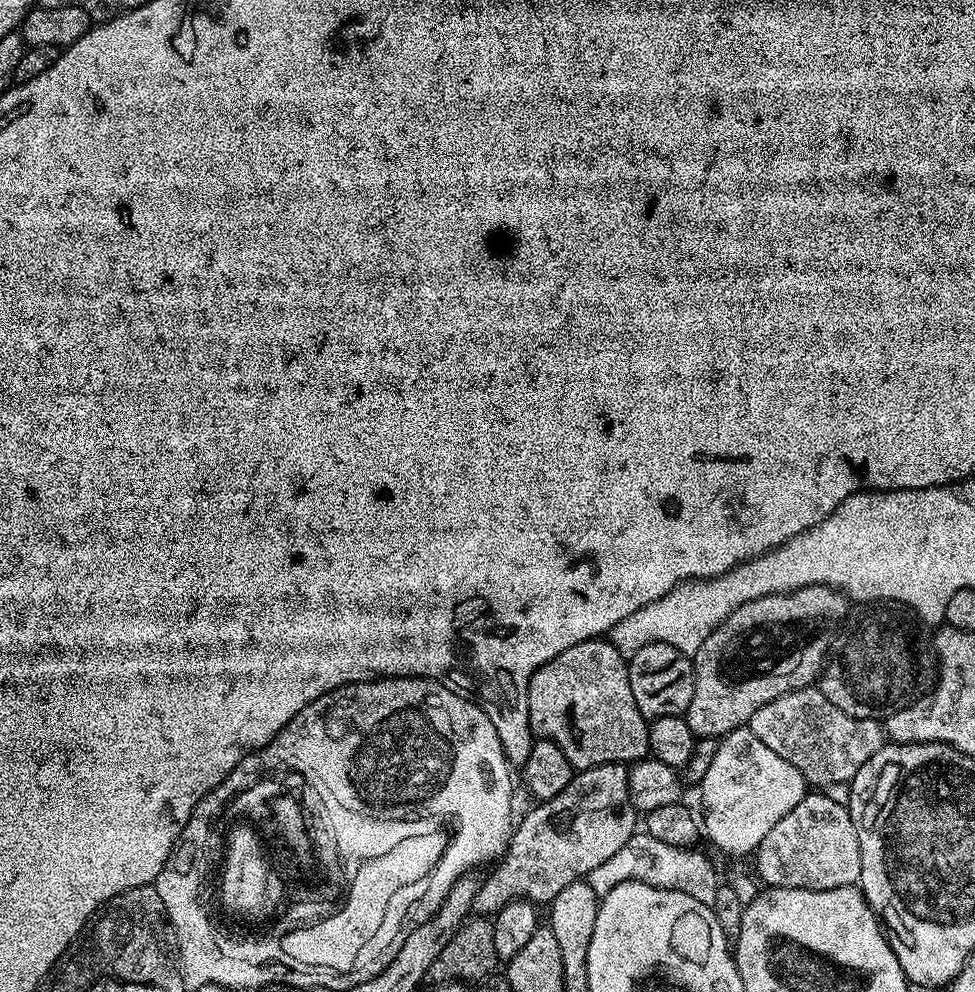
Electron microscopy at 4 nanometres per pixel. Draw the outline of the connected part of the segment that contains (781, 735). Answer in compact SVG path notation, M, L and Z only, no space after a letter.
M816 686L793 688L792 691L774 698L774 702L766 702L766 706L755 712L746 726L754 734L754 738L770 746L770 750L774 750L778 758L786 758L786 762L790 762L790 766L794 766L794 770L802 774L805 785L816 790L832 790L835 784L847 785L858 774L860 767L874 758L876 751L886 743L886 733L879 719L854 718L838 710L838 706L824 697Z

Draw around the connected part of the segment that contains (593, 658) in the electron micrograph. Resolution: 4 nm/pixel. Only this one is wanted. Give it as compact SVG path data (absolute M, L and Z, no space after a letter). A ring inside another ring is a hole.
M608 638L578 642L532 675L528 724L533 737L556 744L576 770L603 764L631 766L649 755L649 721L634 702L628 660Z

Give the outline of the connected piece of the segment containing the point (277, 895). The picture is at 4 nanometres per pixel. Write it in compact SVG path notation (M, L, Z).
M255 827L236 828L228 836L228 848L224 858L224 869L226 870L225 880L222 882L222 890L218 893L218 900L221 900L223 911L233 917L241 916L244 920L259 922L277 915L276 907L278 901L284 896L280 888L285 881L282 876L272 876L268 868L264 868L262 854L265 852L265 845L260 845L260 840Z

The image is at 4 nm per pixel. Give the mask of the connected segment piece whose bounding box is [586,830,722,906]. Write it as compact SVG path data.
M637 830L630 842L626 842L626 846L622 846L622 850L614 854L614 858L602 862L602 866L597 866L586 879L600 898L622 882L637 880L646 886L690 894L690 898L710 906L714 898L718 898L722 880L721 877L716 877L715 866L702 853L696 851L666 846L666 842L658 842L658 838L650 838L647 832Z

